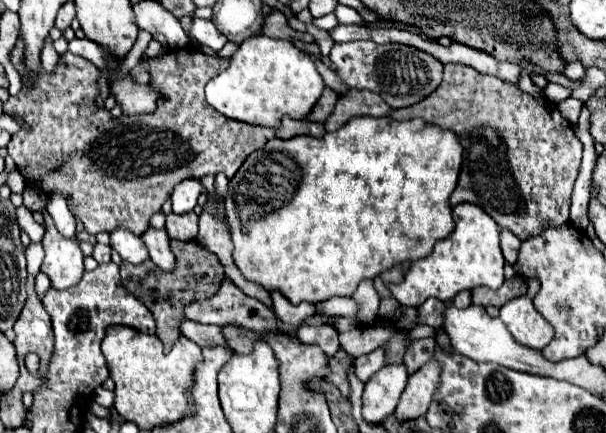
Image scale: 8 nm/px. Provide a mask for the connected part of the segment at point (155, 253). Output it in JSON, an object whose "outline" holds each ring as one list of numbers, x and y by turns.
{"outline":[[146,229,142,235,142,241,146,243,150,251,150,259,162,269,172,271,174,269,174,255,170,249,170,237,164,229]]}

